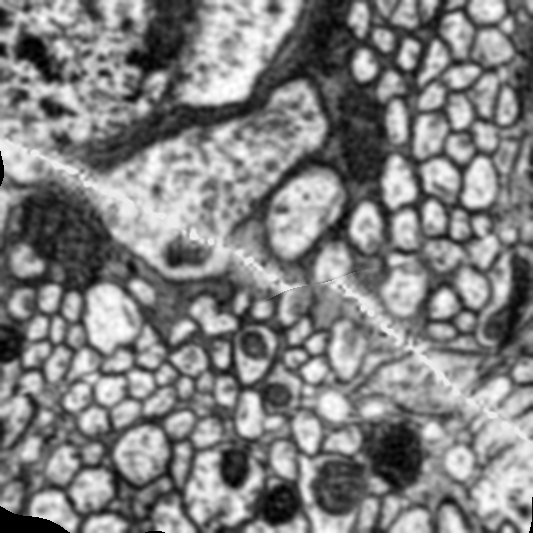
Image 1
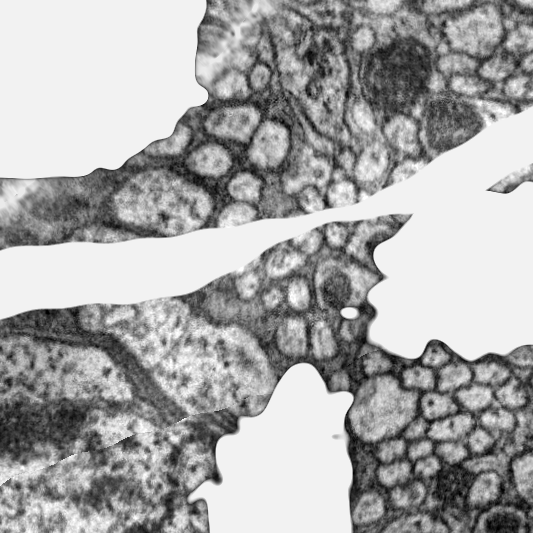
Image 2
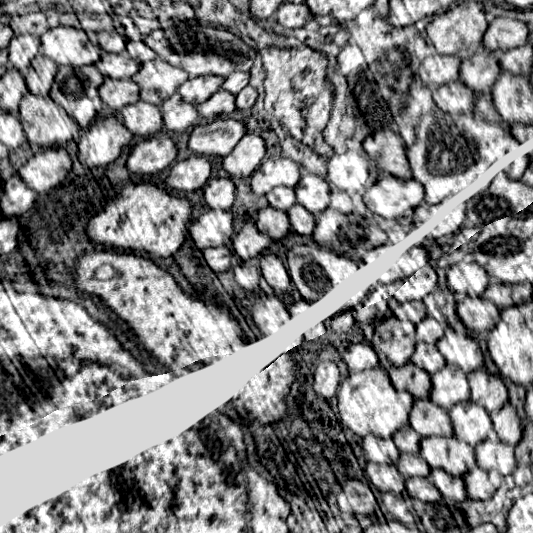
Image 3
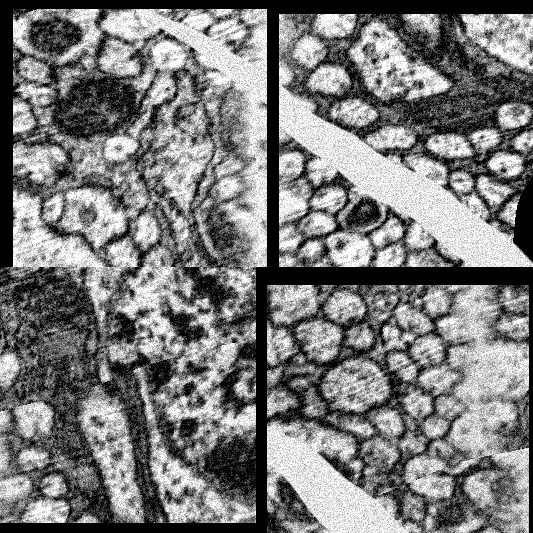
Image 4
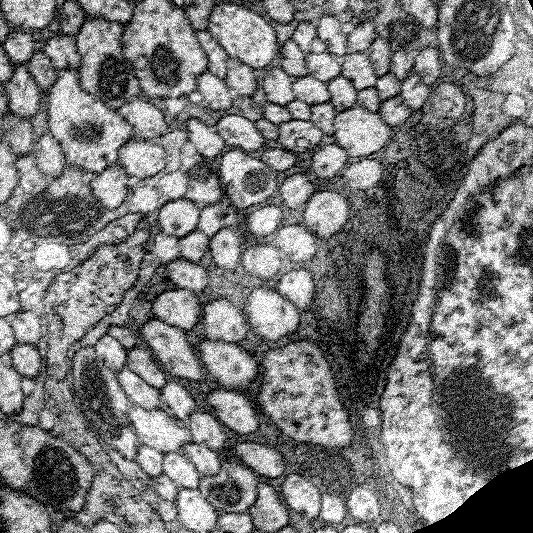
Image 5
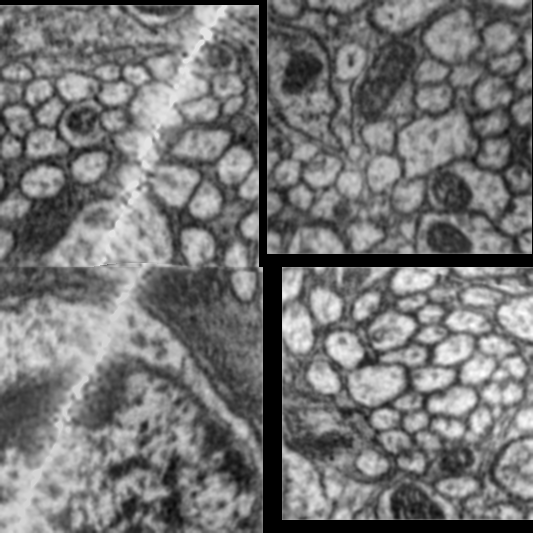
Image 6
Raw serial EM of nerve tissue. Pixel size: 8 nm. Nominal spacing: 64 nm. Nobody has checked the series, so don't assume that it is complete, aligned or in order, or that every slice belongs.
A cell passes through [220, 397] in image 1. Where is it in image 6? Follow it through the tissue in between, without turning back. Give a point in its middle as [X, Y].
[418, 276]

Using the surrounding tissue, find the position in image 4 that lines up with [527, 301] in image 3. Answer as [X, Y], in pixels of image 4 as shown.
[329, 411]

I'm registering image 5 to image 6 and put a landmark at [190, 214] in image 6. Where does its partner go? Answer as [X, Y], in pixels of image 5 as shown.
[251, 340]

